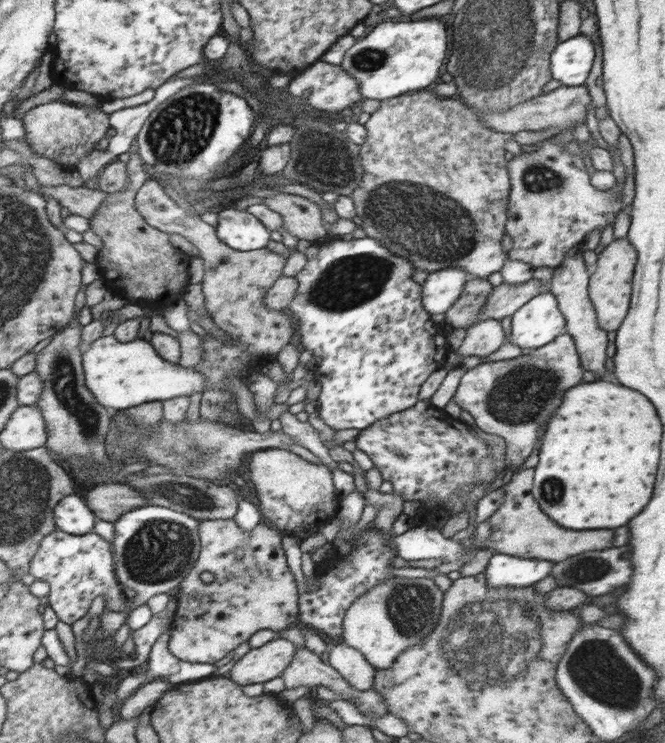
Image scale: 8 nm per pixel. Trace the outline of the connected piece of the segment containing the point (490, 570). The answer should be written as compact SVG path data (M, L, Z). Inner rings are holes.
M493 553L482 572L493 588L525 588L545 578L553 562Z

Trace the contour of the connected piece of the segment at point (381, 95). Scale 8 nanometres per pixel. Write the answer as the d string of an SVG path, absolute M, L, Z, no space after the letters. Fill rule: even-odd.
M417 20L417 22L385 22L355 40L347 50L339 66L355 78L357 88L363 98L373 100L391 99L391 96L405 95L411 90L423 90L433 84L439 76L441 60L445 58L445 30L437 20Z

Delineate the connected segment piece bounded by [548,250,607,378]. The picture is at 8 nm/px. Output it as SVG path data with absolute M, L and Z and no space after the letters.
M577 250L572 255L565 255L559 267L552 269L548 291L556 297L559 309L567 321L566 333L576 341L577 352L580 353L581 364L597 376L605 376L605 348L607 348L606 331L601 330L596 322L596 314L588 297L588 279L590 274L584 264L582 252Z

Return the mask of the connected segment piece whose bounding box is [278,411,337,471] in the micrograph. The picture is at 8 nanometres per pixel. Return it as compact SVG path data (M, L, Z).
M288 411L281 412L278 420L281 422L281 431L289 435L293 442L313 453L330 471L335 470L337 463L329 457L328 449L323 446L319 435L310 425L297 422L295 416Z

